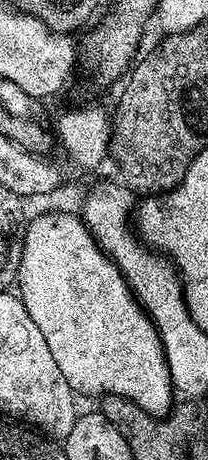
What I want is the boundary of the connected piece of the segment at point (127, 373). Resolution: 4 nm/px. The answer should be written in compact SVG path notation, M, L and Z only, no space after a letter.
M79 213L40 214L31 222L32 219L24 230L18 297L24 302L26 312L30 312L30 320L38 324L38 332L42 332L46 339L46 344L54 355L54 364L62 368L66 384L70 384L72 391L80 396L113 394L129 398L152 418L171 414L174 409L174 387L162 340L147 311L132 293L122 271L100 249Z

